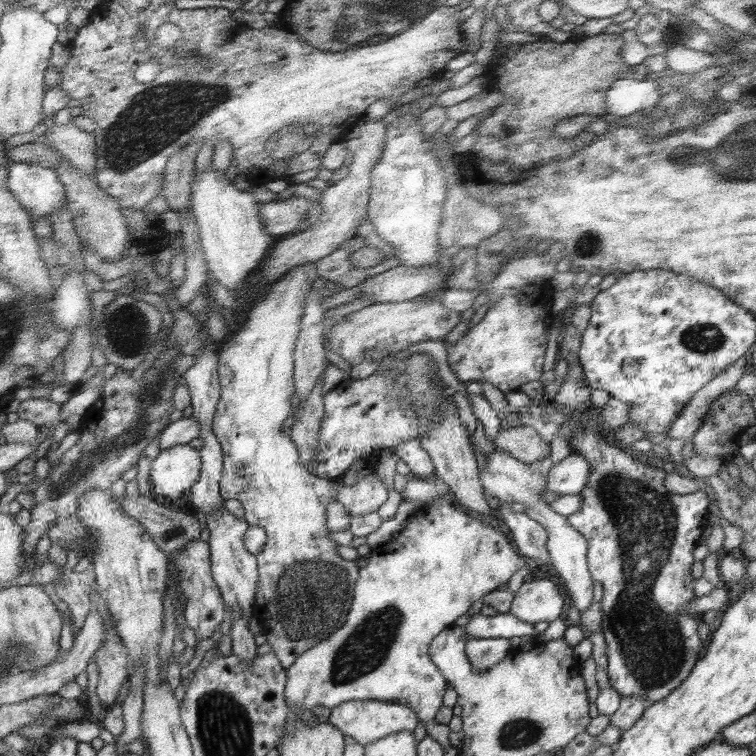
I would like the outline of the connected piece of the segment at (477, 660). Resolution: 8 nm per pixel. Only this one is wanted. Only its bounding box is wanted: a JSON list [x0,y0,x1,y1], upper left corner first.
[467,639,513,671]

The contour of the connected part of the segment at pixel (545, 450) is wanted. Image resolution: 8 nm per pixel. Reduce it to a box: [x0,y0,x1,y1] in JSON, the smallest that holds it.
[494,426,551,463]

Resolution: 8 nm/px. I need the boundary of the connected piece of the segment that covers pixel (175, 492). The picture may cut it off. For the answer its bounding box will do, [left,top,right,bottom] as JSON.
[150,444,202,498]

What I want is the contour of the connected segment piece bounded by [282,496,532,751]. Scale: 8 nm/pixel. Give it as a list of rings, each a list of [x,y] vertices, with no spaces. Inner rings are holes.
[[[451,496],[421,507],[396,538],[373,548],[368,557],[368,565],[359,571],[355,583],[354,602],[347,622],[316,647],[304,652],[287,669],[285,689],[291,711],[282,740],[295,731],[296,722],[301,720],[300,713],[304,711],[317,706],[332,710],[356,700],[380,700],[414,709],[428,729],[429,737],[438,740],[445,751],[450,750],[453,746],[448,738],[452,730],[448,725],[435,722],[435,717],[444,707],[449,685],[442,670],[431,660],[431,644],[440,633],[453,626],[459,616],[468,616],[476,600],[482,600],[492,591],[506,590],[512,575],[532,563],[516,548],[512,533],[501,522],[469,511]]]

